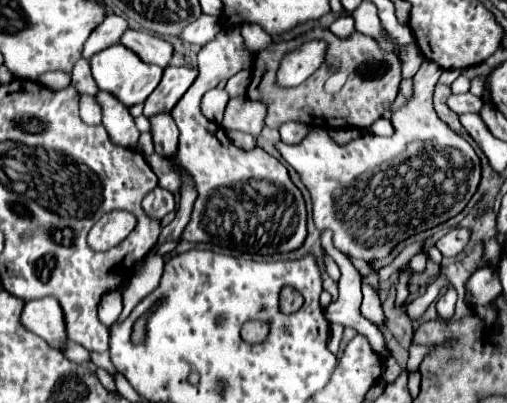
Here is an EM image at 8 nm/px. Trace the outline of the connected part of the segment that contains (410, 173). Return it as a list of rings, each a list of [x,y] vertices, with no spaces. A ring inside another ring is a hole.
[[[423,60],[419,72],[413,78],[415,84],[413,98],[391,116],[395,126],[395,134],[391,138],[363,134],[361,138],[351,140],[345,146],[339,146],[329,138],[327,130],[311,130],[301,140],[301,144],[295,146],[283,142],[277,144],[279,154],[285,158],[287,164],[291,164],[299,172],[303,184],[307,186],[313,198],[315,226],[319,230],[325,228],[333,230],[335,246],[349,258],[361,258],[365,262],[385,258],[393,250],[393,246],[399,244],[401,240],[457,216],[479,188],[481,182],[479,156],[475,154],[473,146],[459,134],[455,134],[445,122],[441,122],[433,110],[431,90],[435,88],[441,72],[443,70],[435,66],[435,62]]]

